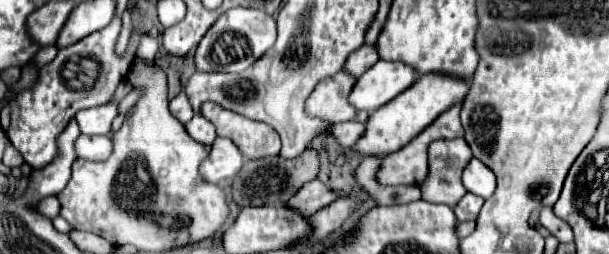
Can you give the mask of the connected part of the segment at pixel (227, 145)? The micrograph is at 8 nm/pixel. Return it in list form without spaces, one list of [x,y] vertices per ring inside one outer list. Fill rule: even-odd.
[[[217,138],[211,146],[207,160],[201,164],[201,176],[207,182],[231,180],[243,168],[245,156],[229,138]]]

